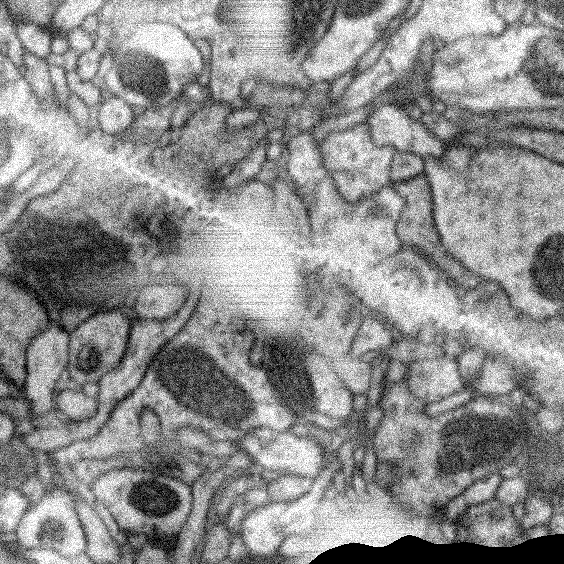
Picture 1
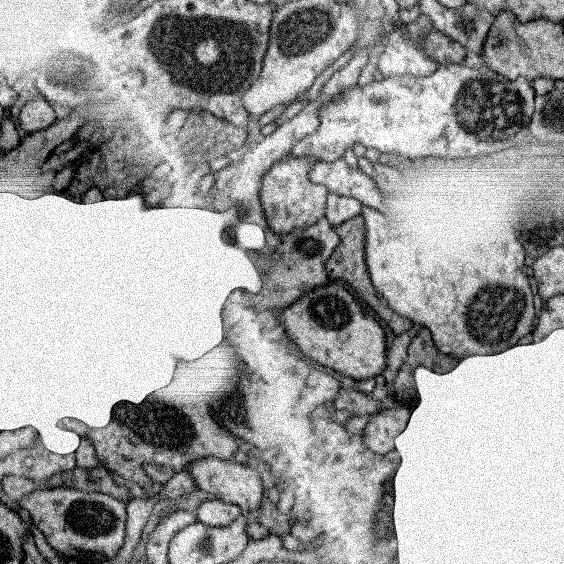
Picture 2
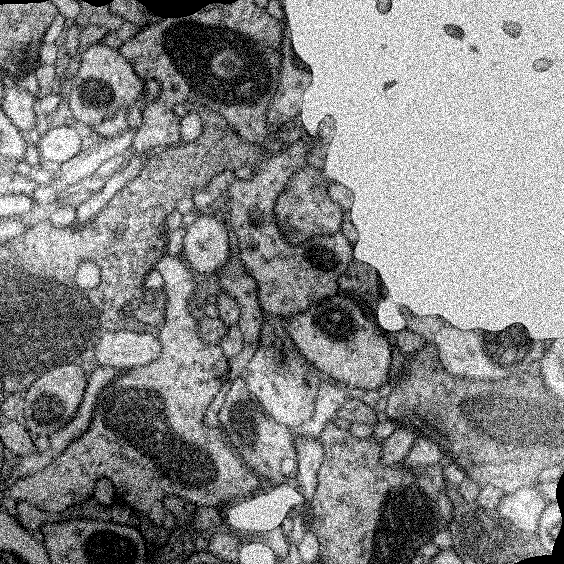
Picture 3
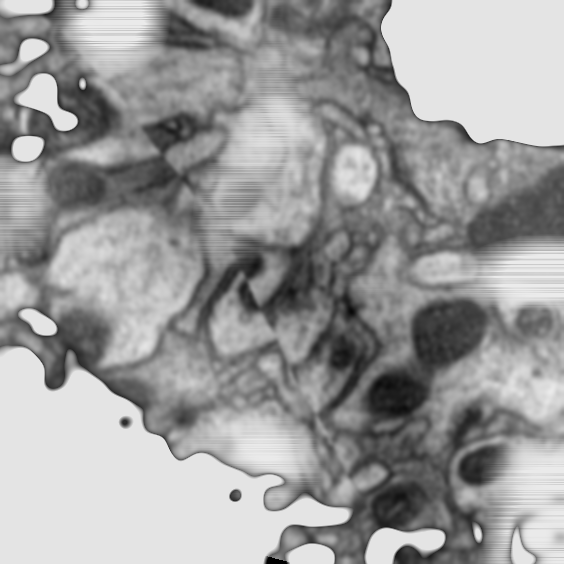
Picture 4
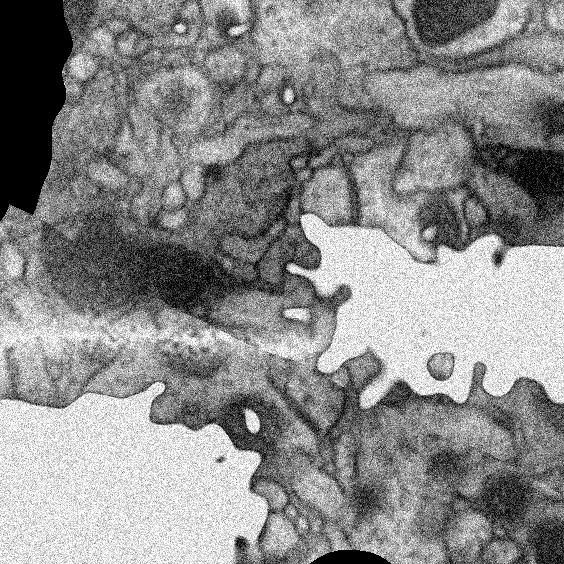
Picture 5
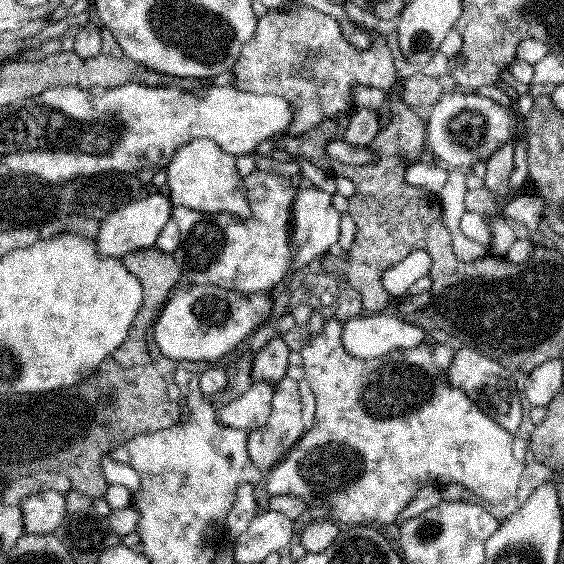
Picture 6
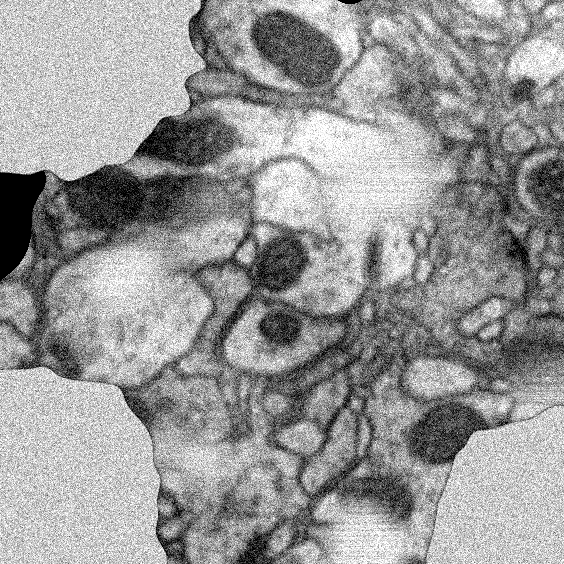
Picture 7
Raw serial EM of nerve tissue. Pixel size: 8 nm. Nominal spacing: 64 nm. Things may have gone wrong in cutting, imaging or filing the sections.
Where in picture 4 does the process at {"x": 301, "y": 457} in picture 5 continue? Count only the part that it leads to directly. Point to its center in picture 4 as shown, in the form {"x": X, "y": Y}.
{"x": 372, "y": 446}

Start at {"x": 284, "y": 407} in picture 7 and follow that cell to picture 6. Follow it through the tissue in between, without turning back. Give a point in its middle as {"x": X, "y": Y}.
{"x": 214, "y": 382}

